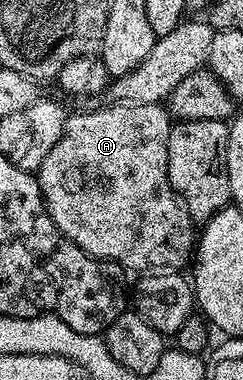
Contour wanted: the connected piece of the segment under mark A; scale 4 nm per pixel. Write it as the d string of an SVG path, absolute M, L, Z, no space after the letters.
M115 102L110 105L84 114L72 113L63 125L63 135L49 148L49 156L45 156L37 171L47 214L60 232L91 258L116 262L127 272L143 272L148 268L159 272L182 271L182 266L192 261L197 226L169 180L167 149L172 115L159 104Z

